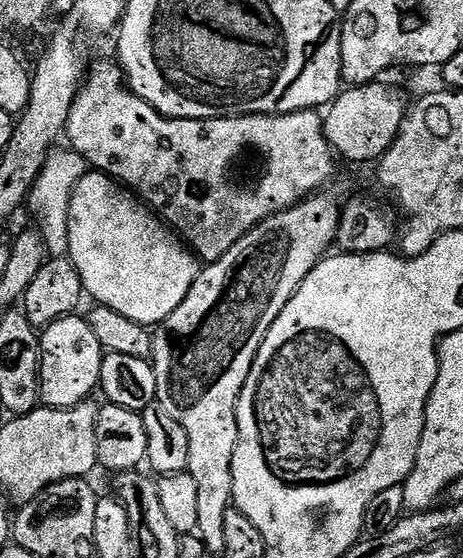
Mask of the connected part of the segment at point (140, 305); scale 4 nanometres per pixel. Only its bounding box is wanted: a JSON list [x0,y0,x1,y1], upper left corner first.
[67,169,199,325]

